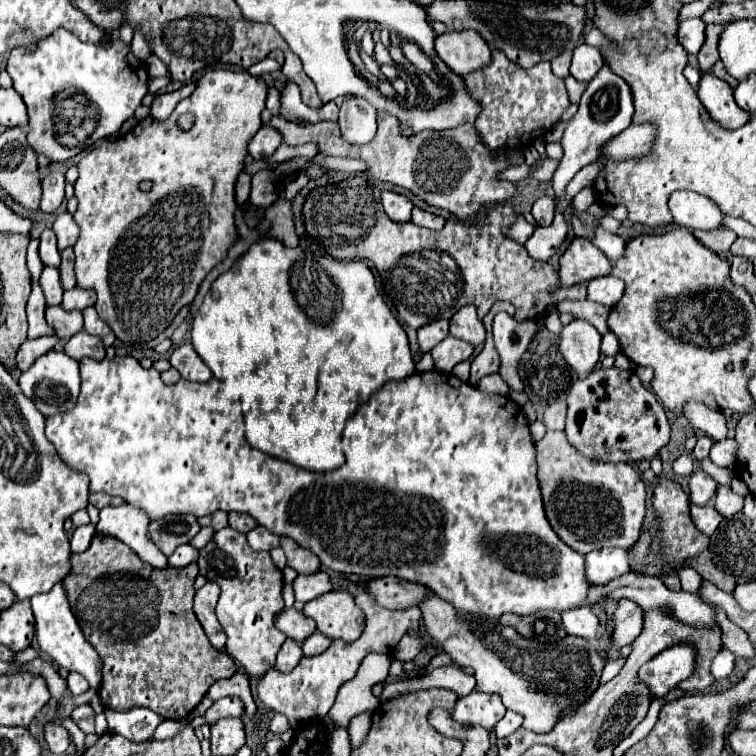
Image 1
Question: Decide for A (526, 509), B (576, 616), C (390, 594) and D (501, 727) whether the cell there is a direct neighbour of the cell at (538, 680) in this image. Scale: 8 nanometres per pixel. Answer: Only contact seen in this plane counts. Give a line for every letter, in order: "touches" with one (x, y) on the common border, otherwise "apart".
A: touches (461, 611)
B: touches (581, 637)
C: touches (424, 600)
D: touches (518, 714)

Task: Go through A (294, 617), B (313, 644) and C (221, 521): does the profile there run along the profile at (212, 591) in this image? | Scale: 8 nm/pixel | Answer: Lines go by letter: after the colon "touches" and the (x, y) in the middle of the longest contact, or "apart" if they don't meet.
A: apart
B: apart
C: apart

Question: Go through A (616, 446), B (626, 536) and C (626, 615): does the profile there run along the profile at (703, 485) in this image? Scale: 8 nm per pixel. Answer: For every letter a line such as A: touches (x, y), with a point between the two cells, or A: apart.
A: apart
B: apart
C: apart

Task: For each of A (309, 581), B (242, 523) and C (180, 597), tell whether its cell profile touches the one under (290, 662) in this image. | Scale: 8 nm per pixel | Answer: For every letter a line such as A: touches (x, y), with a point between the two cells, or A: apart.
A: apart
B: apart
C: apart

